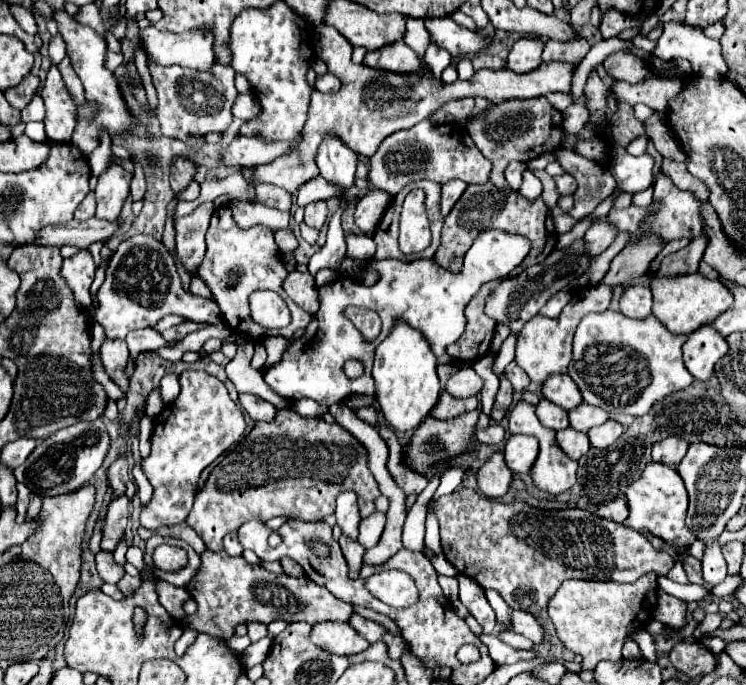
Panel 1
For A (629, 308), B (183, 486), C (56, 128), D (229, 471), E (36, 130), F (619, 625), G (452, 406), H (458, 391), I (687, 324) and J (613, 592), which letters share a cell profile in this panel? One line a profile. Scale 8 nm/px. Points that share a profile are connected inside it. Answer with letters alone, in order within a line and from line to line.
A
B
C
D
E
F J
G
H
I

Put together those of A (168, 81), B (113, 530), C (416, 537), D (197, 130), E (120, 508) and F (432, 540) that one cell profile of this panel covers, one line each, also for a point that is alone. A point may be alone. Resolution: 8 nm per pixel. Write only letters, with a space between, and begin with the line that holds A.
A D
B E
C
F

